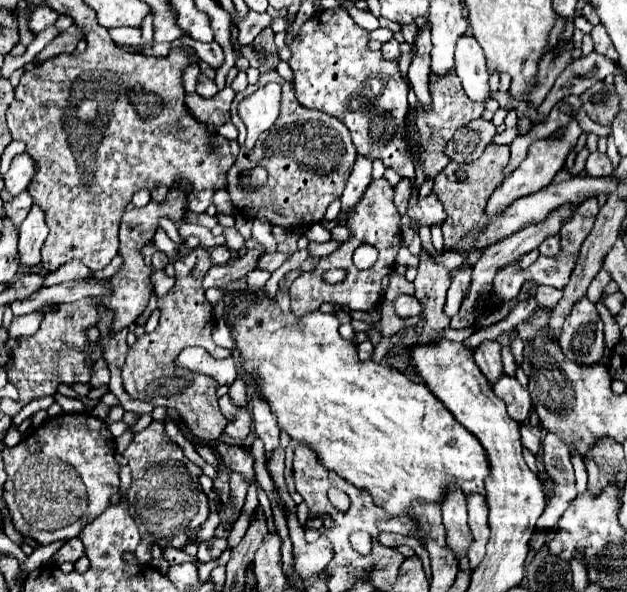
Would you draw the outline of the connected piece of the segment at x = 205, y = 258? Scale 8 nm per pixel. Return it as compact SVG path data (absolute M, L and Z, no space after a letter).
M202 246L190 250L186 256L174 262L176 286L158 302L160 324L152 334L138 336L136 342L128 348L128 356L122 366L122 380L130 398L142 398L154 406L174 408L180 412L194 436L200 436L204 440L218 440L226 428L226 418L220 412L218 402L214 400L214 388L218 388L218 382L212 376L196 374L176 366L176 358L186 346L202 346L212 358L218 360L232 356L232 350L216 346L210 336L212 306L206 300L202 288L202 280L210 266L210 252Z

